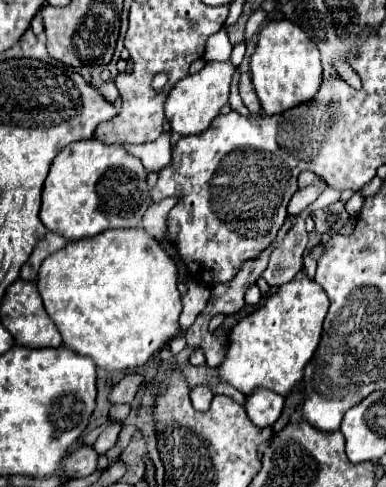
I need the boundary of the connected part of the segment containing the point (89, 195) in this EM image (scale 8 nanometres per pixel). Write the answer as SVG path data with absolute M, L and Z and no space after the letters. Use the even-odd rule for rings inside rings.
M88 139L88 141L78 141L68 145L52 161L52 167L48 171L44 191L42 191L40 221L48 231L60 233L70 241L76 241L84 237L94 237L106 229L140 227L142 217L150 203L152 203L150 187L148 187L146 171L140 159L130 155L122 145L102 145L96 139Z

